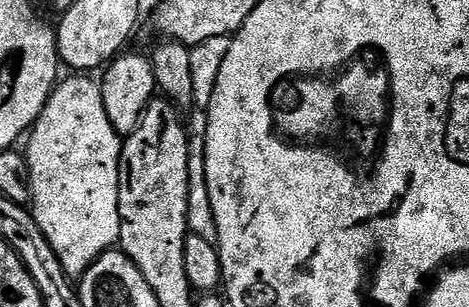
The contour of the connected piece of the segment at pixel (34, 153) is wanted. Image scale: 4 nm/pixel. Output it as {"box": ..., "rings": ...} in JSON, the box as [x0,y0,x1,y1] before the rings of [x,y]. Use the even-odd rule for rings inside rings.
{"box":[24,76,123,280],"rings":[[[70,76],[74,78],[63,77],[58,85],[54,87],[54,93],[50,95],[48,104],[44,112],[35,120],[32,129],[29,131],[28,139],[30,143],[24,149],[26,160],[26,173],[30,184],[29,209],[32,211],[36,224],[40,224],[40,232],[52,244],[52,252],[56,252],[56,260],[60,260],[60,268],[72,280],[81,279],[87,268],[101,256],[105,250],[113,250],[119,245],[118,237],[120,236],[120,212],[118,211],[118,161],[122,155],[123,139],[112,128],[112,122],[108,120],[108,112],[104,112],[104,96],[102,95],[101,85],[94,82],[90,76]]]}

